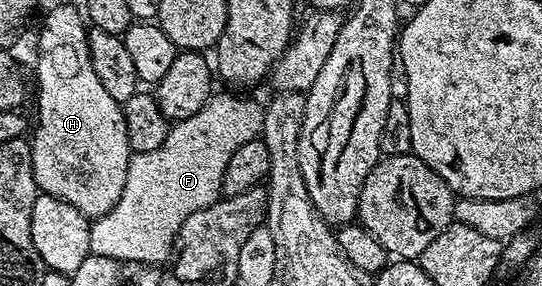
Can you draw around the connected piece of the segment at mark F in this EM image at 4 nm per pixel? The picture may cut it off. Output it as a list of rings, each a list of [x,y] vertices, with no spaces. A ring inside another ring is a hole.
[[[213,96],[207,101],[205,108],[201,108],[201,112],[174,123],[161,148],[153,148],[153,152],[144,154],[132,153],[121,200],[117,200],[117,204],[109,213],[102,214],[100,218],[91,222],[91,253],[109,256],[124,264],[159,264],[155,262],[163,262],[166,258],[168,261],[172,257],[175,235],[178,234],[181,224],[185,224],[187,217],[195,210],[205,208],[220,197],[229,156],[233,156],[233,152],[237,152],[241,144],[262,135],[263,111],[262,105],[246,102],[243,98]]]

